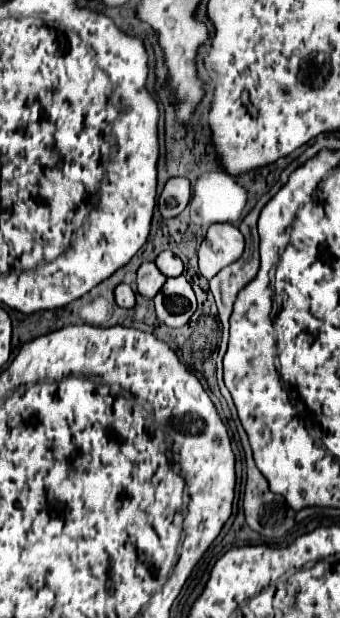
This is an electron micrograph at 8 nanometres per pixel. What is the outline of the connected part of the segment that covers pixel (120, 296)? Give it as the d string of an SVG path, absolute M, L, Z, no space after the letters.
M125 283L117 285L117 289L115 289L115 303L119 307L127 307L127 309L133 307L135 305L135 293L133 293L133 289L129 285L125 285Z

